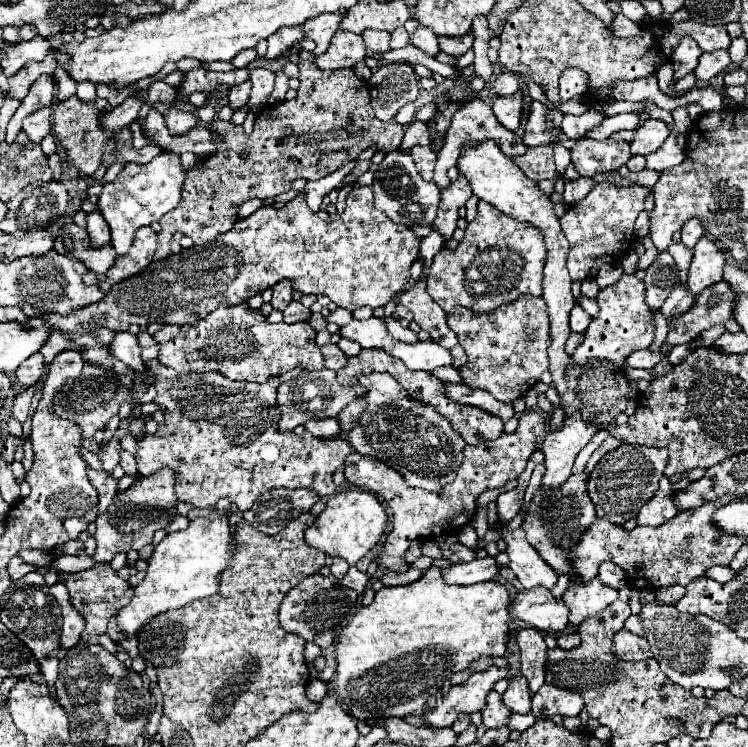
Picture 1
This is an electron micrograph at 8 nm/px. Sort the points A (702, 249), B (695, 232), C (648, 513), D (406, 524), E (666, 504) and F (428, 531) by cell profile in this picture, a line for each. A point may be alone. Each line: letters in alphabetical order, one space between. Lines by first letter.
A
B
C E
D F

